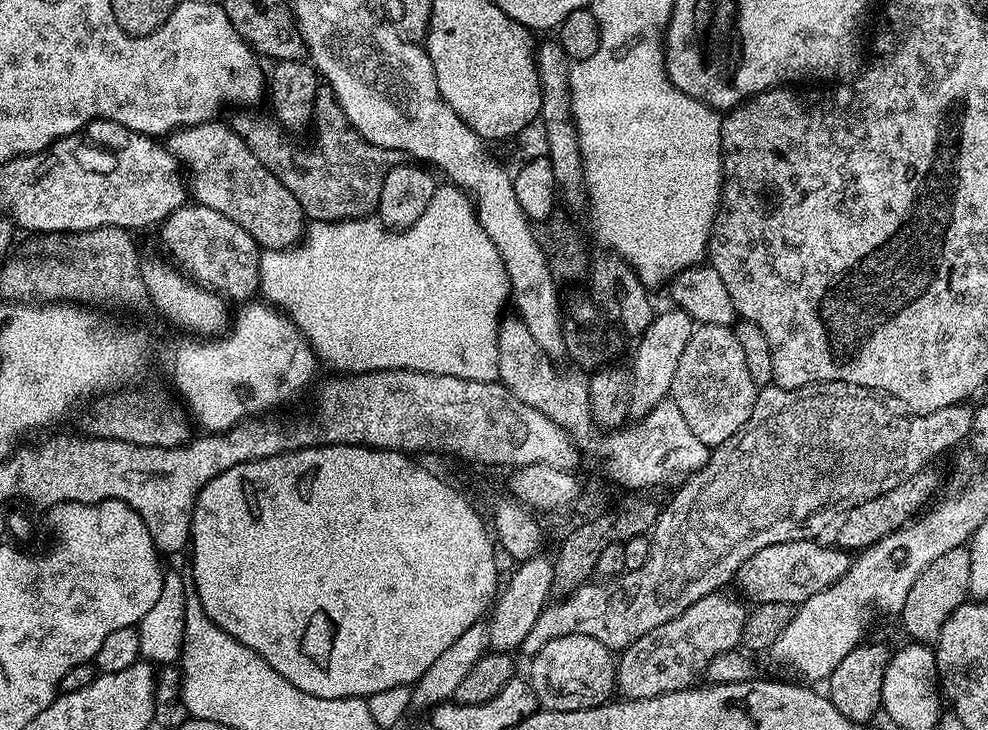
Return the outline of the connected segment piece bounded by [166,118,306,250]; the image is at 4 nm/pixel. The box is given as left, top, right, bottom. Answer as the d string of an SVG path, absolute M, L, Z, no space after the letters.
M223 119L206 120L189 128L177 128L167 137L166 147L186 169L195 203L210 206L238 222L256 239L261 249L291 248L300 243L306 217L298 198L254 158L250 146Z

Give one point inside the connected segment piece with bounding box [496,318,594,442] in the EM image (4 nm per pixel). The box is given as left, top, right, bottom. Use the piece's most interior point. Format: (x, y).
(524, 368)

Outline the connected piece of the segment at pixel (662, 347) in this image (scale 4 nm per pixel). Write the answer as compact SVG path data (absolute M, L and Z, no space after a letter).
M672 306L669 309L669 312L657 311L648 329L635 341L636 353L632 356L632 364L630 363L632 381L628 411L636 418L654 410L658 402L669 399L674 382L674 370L678 370L682 350L686 350L686 342L692 336L692 317L687 316L681 308Z

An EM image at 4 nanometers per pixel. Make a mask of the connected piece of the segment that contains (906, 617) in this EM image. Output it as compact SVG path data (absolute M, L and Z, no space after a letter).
M955 548L942 558L934 558L922 574L910 586L910 594L906 594L906 606L898 614L898 620L904 623L904 628L909 632L913 641L931 645L942 634L942 626L946 626L946 618L958 610L960 604L969 599L970 593L970 554L968 548Z

